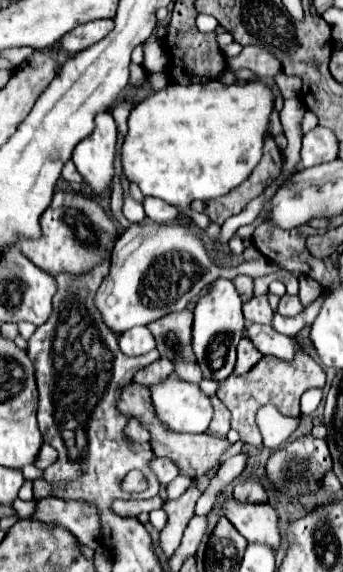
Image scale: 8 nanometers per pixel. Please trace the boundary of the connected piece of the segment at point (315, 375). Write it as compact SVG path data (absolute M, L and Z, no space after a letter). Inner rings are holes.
M298 348L296 358L292 362L284 362L284 360L272 358L272 356L264 356L248 374L244 374L244 376L230 374L220 384L216 396L232 412L232 428L240 434L240 440L248 446L262 448L262 434L260 434L260 428L256 424L256 412L266 404L274 404L278 408L278 412L298 416L300 414L300 396L308 388L314 388L314 386L322 388L324 382L326 382L324 370L302 348Z

